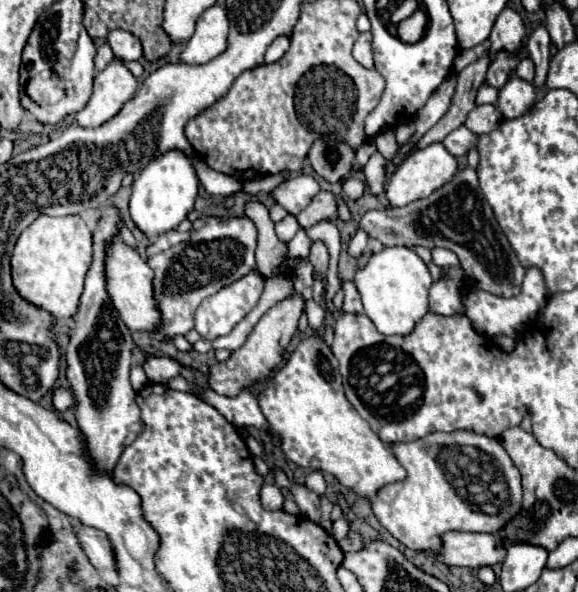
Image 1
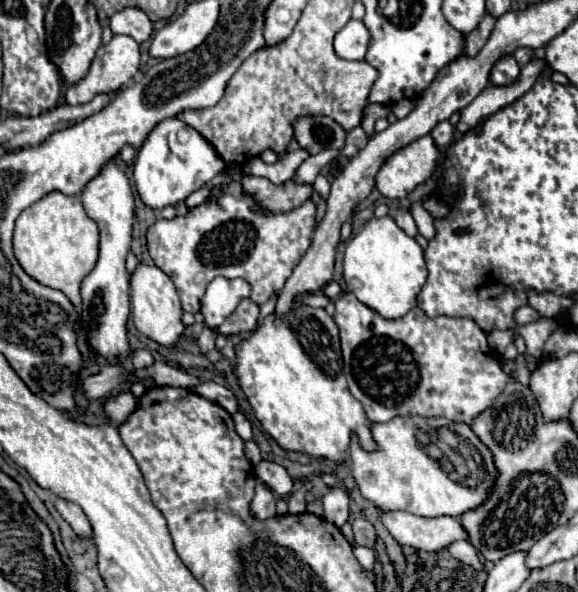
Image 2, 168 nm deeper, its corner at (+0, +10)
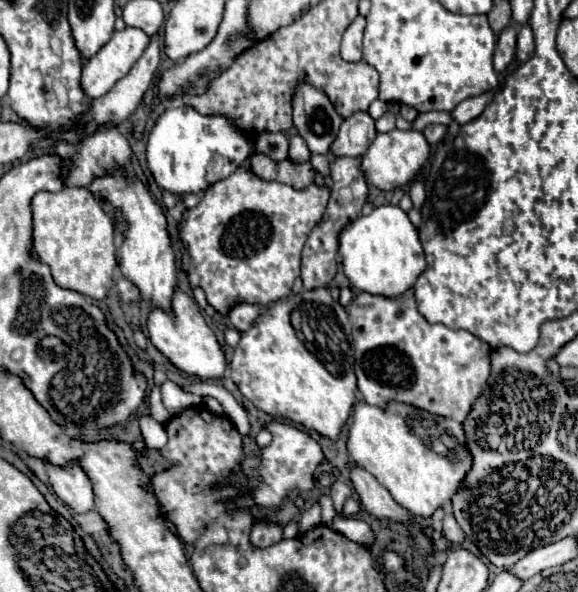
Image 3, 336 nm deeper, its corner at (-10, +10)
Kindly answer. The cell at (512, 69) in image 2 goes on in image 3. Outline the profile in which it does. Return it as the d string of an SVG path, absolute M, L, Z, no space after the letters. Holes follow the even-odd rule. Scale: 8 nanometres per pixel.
M508 26L500 36L498 36L498 44L494 50L494 70L498 74L504 74L516 56L516 28Z

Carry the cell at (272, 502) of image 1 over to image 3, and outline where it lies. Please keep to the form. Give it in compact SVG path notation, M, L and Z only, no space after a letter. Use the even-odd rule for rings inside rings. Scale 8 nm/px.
M268 520L256 522L250 534L254 546L272 546L282 538L284 538L284 526L280 522L268 522Z

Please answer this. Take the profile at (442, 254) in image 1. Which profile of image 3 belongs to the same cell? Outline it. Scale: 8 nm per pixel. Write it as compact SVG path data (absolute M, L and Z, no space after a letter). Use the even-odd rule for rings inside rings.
M412 182L412 184L410 184L410 198L412 198L412 202L414 202L414 208L416 208L416 210L422 210L422 204L424 204L424 200L426 200L426 192L424 192L422 182Z

